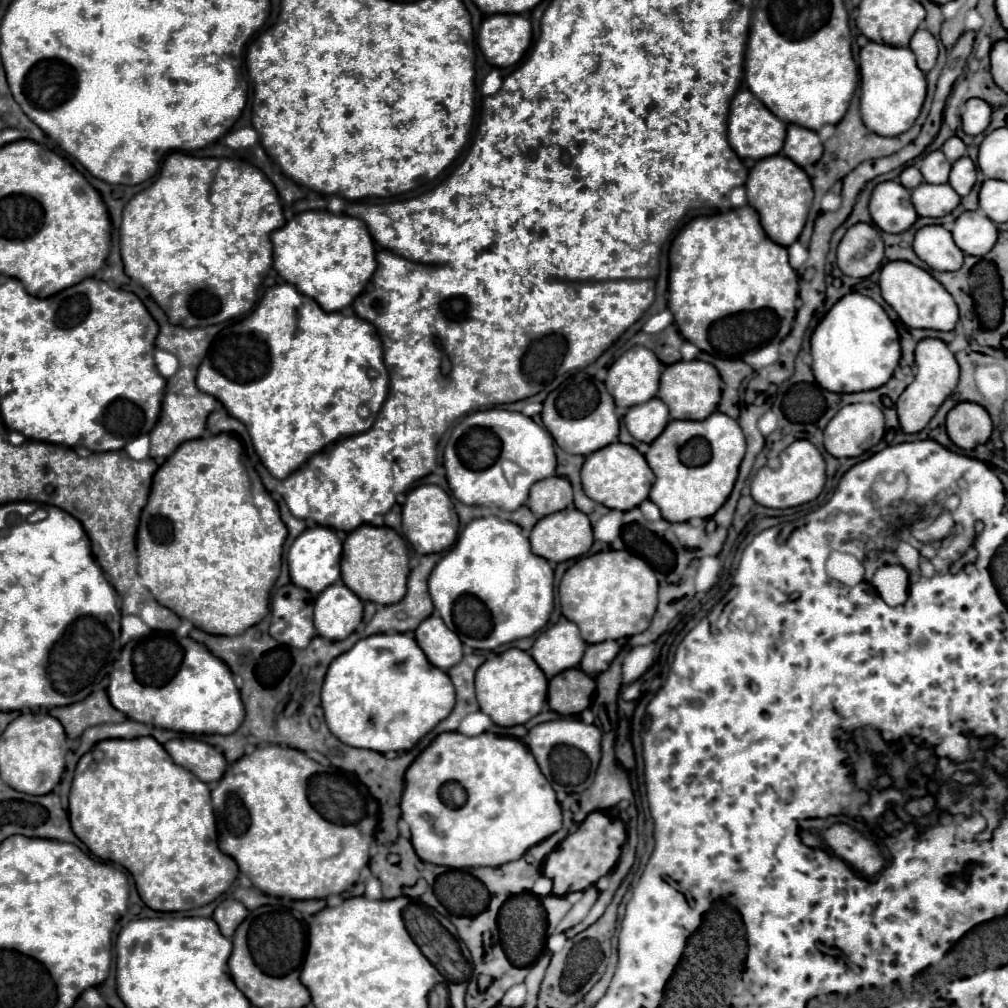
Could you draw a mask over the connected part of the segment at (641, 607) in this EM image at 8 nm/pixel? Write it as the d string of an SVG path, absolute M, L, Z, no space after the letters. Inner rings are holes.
M604 550L604 552L584 556L578 562L574 562L566 570L566 574L558 586L558 594L560 594L562 614L570 622L578 624L578 628L582 630L582 638L588 644L598 644L604 640L630 638L634 634L644 632L650 626L652 616L656 612L656 604L658 604L658 578L656 578L654 570L642 558L638 558L626 550Z

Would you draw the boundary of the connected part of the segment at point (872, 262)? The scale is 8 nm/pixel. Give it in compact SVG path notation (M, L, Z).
M854 224L838 244L838 266L846 276L866 278L880 268L884 242L872 224Z

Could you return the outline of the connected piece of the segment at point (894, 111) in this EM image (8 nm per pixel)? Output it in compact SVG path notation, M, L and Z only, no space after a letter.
M868 42L860 50L860 114L864 126L880 136L898 136L906 132L920 114L926 96L926 76L916 66L910 48L896 48Z

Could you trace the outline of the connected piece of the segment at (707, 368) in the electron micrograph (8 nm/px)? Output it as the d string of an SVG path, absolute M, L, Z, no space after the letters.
M690 360L690 362L674 362L664 368L660 376L660 390L658 398L668 406L670 416L678 420L702 420L710 416L718 402L720 402L720 376L718 370L702 360Z

